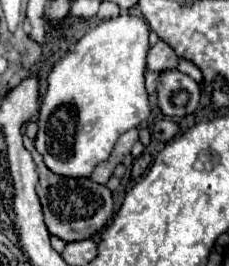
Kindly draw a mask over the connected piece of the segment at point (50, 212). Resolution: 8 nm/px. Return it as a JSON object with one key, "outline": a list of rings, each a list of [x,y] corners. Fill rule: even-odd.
{"outline":[[[25,137],[25,147],[31,151],[33,161],[39,171],[39,185],[37,185],[37,195],[43,205],[43,215],[45,215],[45,225],[51,235],[59,237],[65,243],[71,241],[83,241],[93,237],[99,229],[107,225],[107,221],[113,217],[113,197],[111,191],[105,185],[93,183],[89,177],[61,177],[49,171],[43,163],[43,157],[39,151],[33,147],[33,141]]]}

